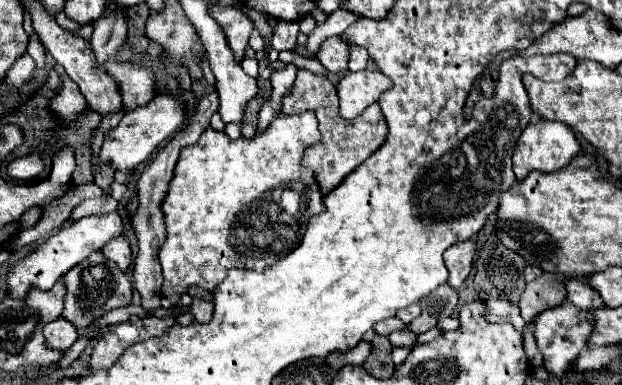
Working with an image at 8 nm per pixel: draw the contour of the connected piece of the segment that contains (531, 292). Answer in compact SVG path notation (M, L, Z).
M541 274L537 280L529 282L521 300L519 300L519 308L521 308L521 318L525 320L525 324L533 324L535 316L539 316L539 312L547 310L547 308L557 308L559 304L563 304L565 300L565 292L563 292L563 278L559 276L551 276L551 274Z

